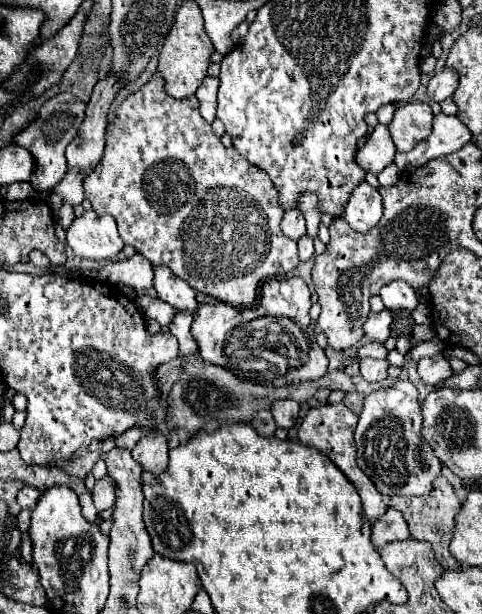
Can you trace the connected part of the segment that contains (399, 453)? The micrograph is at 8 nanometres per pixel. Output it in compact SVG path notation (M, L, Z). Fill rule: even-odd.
M399 381L393 387L367 395L355 429L357 463L383 497L429 497L433 481L441 475L441 461L435 457L431 445L425 443L421 423L417 389L411 381Z

